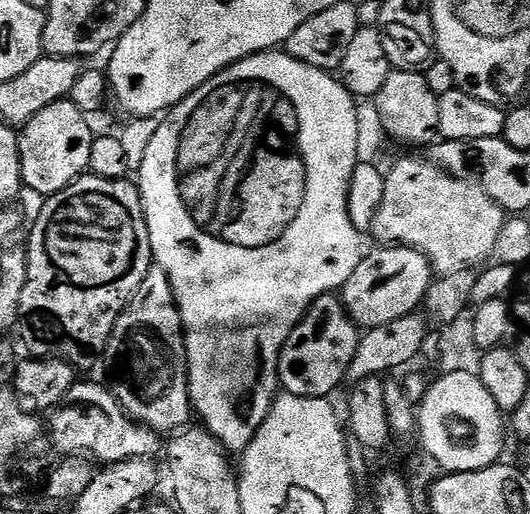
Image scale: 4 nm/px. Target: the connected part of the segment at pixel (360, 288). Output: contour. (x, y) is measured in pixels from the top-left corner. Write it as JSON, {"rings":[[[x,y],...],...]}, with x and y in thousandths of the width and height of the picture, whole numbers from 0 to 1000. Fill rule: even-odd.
{"rings":[[[706,479],[683,500],[664,541],[642,564],[642,582],[670,630],[685,640],[721,636],[798,597],[804,564],[815,547],[811,508],[781,482]]]}

